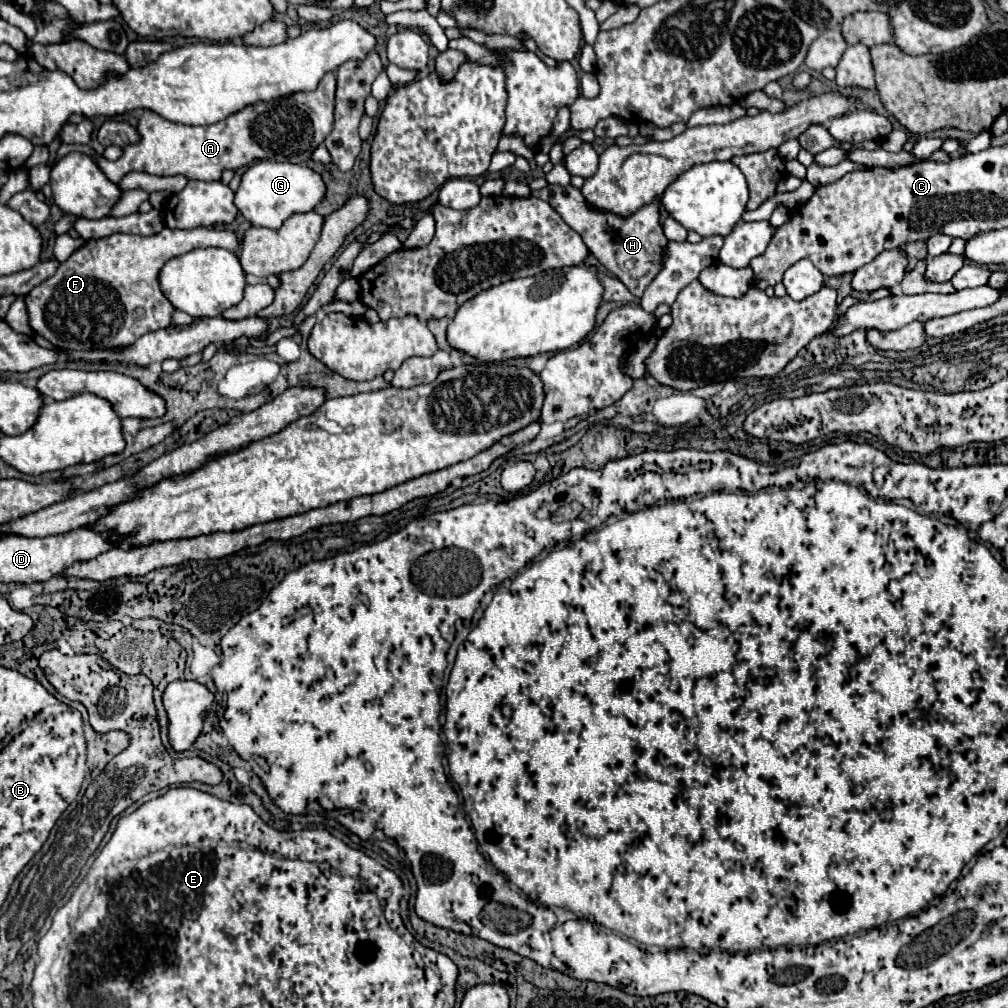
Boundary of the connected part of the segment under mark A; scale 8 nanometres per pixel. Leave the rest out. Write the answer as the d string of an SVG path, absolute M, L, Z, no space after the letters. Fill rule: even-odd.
M328 72L314 92L298 92L292 96L276 98L274 102L256 102L232 116L208 124L208 126L186 126L170 122L152 110L144 110L136 130L140 132L140 142L124 148L120 160L111 162L103 155L96 156L90 146L60 146L58 158L68 152L84 152L94 156L100 170L110 182L120 182L128 172L146 172L156 176L182 174L188 180L220 180L222 170L238 170L252 164L254 160L276 160L304 164L310 160L312 152L324 142L332 132L334 124L334 90L336 74Z

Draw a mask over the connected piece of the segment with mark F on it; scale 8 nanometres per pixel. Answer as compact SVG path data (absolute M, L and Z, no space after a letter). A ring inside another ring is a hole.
M198 226L192 230L162 228L158 234L152 234L152 236L136 236L136 234L116 232L116 234L106 236L106 238L86 240L64 264L60 264L60 268L54 272L54 276L44 280L44 284L36 286L26 296L30 326L34 332L38 332L40 336L44 336L46 340L50 340L54 346L58 346L62 350L126 348L126 346L134 344L142 334L172 326L172 312L176 308L172 308L170 300L160 292L158 276L160 276L162 266L170 258L182 256L182 254L196 250L196 248L208 248L208 246L226 248L226 250L238 254L240 252L240 238L236 236L236 232L230 232L224 228ZM138 282L146 282L146 286L148 286L146 294L136 292L134 286Z

